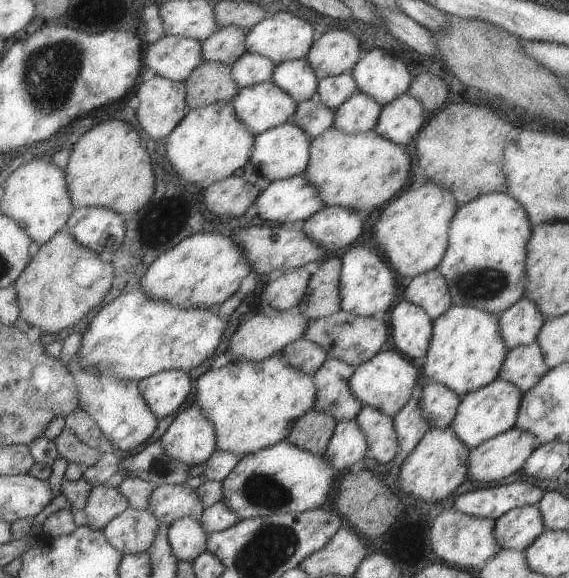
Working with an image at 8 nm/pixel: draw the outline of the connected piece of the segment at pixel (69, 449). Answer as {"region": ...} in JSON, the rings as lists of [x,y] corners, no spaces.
{"region":[[[63,428],[52,442],[55,444],[59,457],[62,457],[69,464],[77,464],[82,467],[94,466],[100,455],[99,450],[90,448],[67,428]]]}

